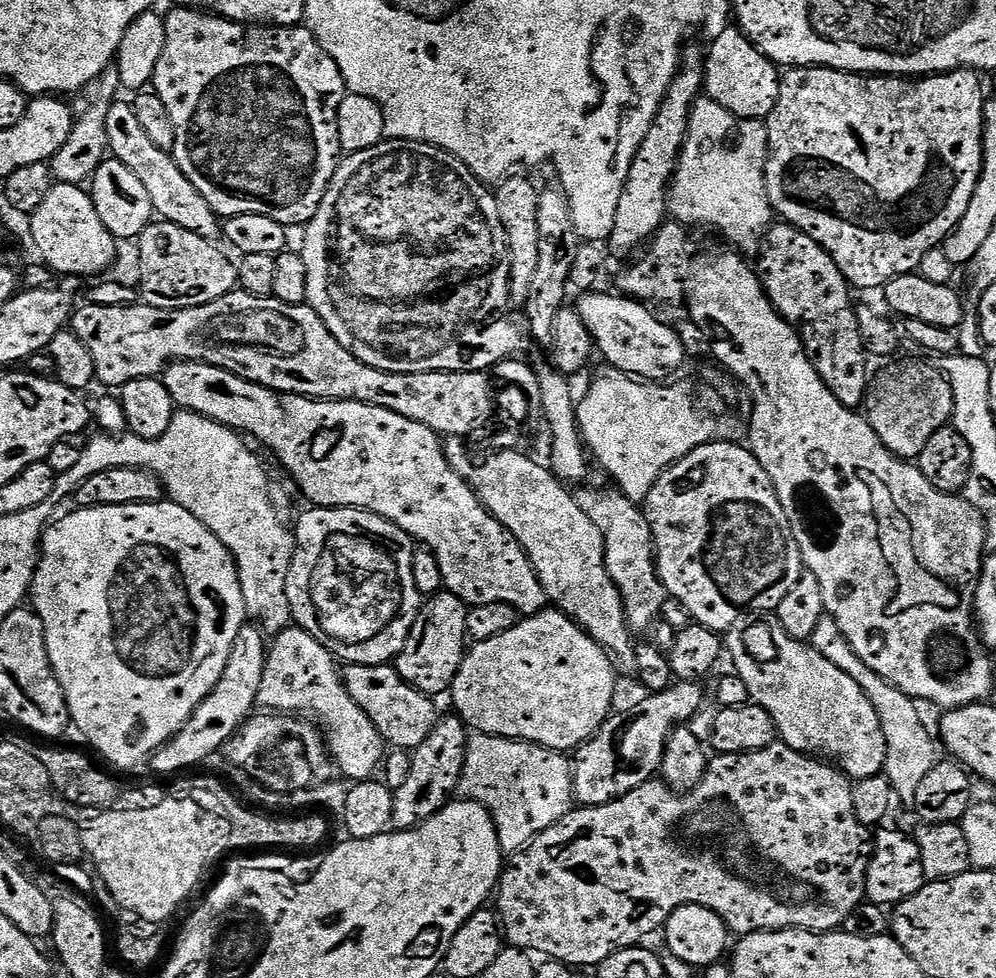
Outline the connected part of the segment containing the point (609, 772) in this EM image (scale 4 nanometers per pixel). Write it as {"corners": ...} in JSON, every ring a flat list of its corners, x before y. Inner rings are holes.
{"corners":[[676,680,660,693,645,695,625,712,609,715,604,725,574,752,572,790,581,805,591,806,614,802,620,796,638,790,659,773,664,747,675,728,687,725,704,704,703,683,694,680]]}

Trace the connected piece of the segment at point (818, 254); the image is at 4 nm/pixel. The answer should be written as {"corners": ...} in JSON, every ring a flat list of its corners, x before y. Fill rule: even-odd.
{"corners":[[776,222,764,233,764,242,755,257,754,267,768,301,776,307,777,314,800,335,806,354,814,370,818,370,818,378,822,378,826,390,830,390,830,394,834,394,834,398,838,398,842,406,859,409,865,403,868,393,870,357,862,346,862,334,858,334,856,308,848,297,848,279,844,277,842,270,838,270,834,258,830,258,825,248,818,246,818,242,814,242,814,238,810,238,810,234,806,234,802,229,787,222]]}

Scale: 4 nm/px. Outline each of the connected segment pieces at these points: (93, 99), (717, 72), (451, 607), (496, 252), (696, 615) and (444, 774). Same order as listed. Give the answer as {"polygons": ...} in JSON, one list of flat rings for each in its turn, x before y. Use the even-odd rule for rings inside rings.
{"polygons":[[[114,64,108,65,99,76,87,83,82,93,87,102,86,110,81,116,79,113,65,145,56,152,54,158,48,163,53,179,57,183,78,185,87,183,96,172,97,166,106,158,108,152,106,119,110,106,117,101,116,94,119,94,120,91,118,70]],[[729,26,716,40,711,41,710,47,706,52,704,66,706,95,738,118,767,121,778,102,781,69,767,60,736,26]],[[447,590,437,596,429,596,421,603,420,613,416,615,404,649,394,661,398,674,402,674,406,683,433,698,439,697,439,692,447,693,451,689,464,661,468,610,469,605]],[[387,138,370,150,345,155,336,166,336,173,304,232,302,255,306,262,307,305,326,322,330,334,354,354,366,366,374,366,383,372,418,374,419,372,483,372,495,369,503,360,515,357,520,348,520,332,512,321,513,305,508,294,510,278,510,253,506,242,506,230,502,230,502,218,498,218,496,197,485,181,478,179,454,154,413,140,389,140]],[[723,439,712,441,711,444,698,446,690,454,686,454,676,464,664,469,664,473,654,482,650,494,643,502,644,517,650,522,652,531,652,541,656,543,656,572,664,584,664,591,668,593,673,601,677,600,686,611,692,615,691,619,704,628,709,628,717,634,727,633,729,628,734,627,739,620,744,619,749,614,759,614,761,612,775,613,776,607,794,590,794,586,800,581,806,569,804,559,800,556,800,547,792,533,790,522,786,518,786,510,782,510,782,502,778,502,778,494,758,458,743,443,724,444]],[[455,714,437,719,434,730,422,746,412,752,412,765,410,774,402,786,394,789,394,814,392,815,392,828,398,832,405,832,417,828,426,822,438,810,442,810,457,795,462,770,466,762,466,750,470,732,463,720]]]}

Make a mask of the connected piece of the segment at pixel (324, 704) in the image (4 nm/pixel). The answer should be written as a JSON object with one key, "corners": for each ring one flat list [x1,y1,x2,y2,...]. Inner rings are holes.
{"corners":[[290,626,284,632,275,633,268,645,262,690,258,690,256,702,261,709,277,714,313,716,328,735,326,743,339,775,341,772,348,782,371,780,383,765,386,745,382,734,378,734,374,722,366,718,366,710,350,698,336,657,304,628]]}

